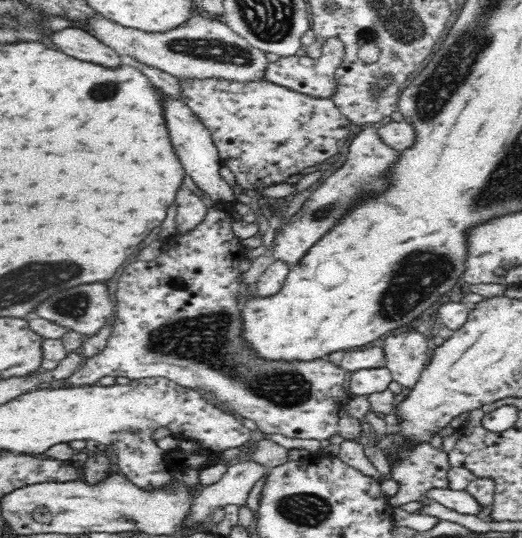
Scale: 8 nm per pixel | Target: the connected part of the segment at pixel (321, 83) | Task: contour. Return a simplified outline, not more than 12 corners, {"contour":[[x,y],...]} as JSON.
{"contour":[[321,41],[320,58],[304,53],[267,62],[264,76],[316,98],[334,94],[343,42]]}

